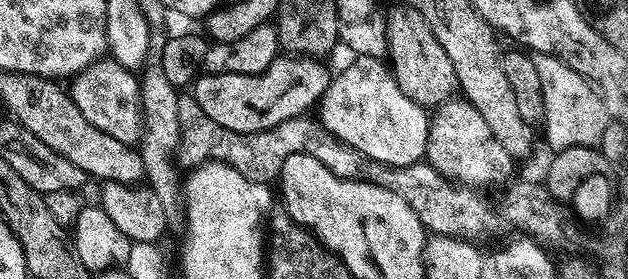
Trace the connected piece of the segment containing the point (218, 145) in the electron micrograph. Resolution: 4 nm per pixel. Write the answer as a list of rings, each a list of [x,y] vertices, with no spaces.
[[[183,96],[179,99],[177,161],[180,167],[194,168],[208,163],[223,163],[229,168],[235,168],[241,176],[253,183],[267,184],[278,179],[281,164],[294,154],[313,156],[313,160],[319,160],[338,178],[353,178],[377,184],[393,192],[401,200],[405,200],[405,204],[409,204],[413,212],[417,212],[417,220],[421,220],[423,227],[431,234],[463,235],[469,238],[487,222],[489,206],[474,191],[476,189],[456,184],[428,166],[426,161],[414,162],[408,166],[386,166],[357,152],[349,144],[330,134],[322,122],[311,116],[290,118],[273,128],[252,134],[229,132],[229,128],[221,128],[221,124],[209,120],[209,116],[205,116],[205,112],[197,108],[194,97]]]

